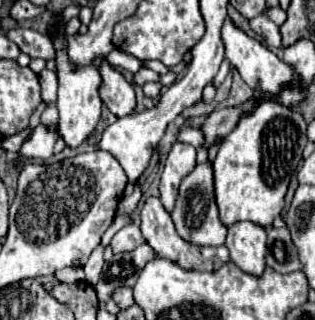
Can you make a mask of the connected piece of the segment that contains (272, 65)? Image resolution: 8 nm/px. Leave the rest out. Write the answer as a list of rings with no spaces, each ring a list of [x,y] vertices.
[[[226,18],[224,26],[222,26],[222,42],[224,42],[224,48],[226,48],[226,58],[240,72],[242,80],[248,86],[252,86],[254,90],[260,90],[264,94],[278,94],[282,88],[298,84],[298,76],[292,70],[292,66],[282,62],[272,50],[268,50],[258,40],[250,38],[244,30],[234,26],[234,22],[230,18]]]

